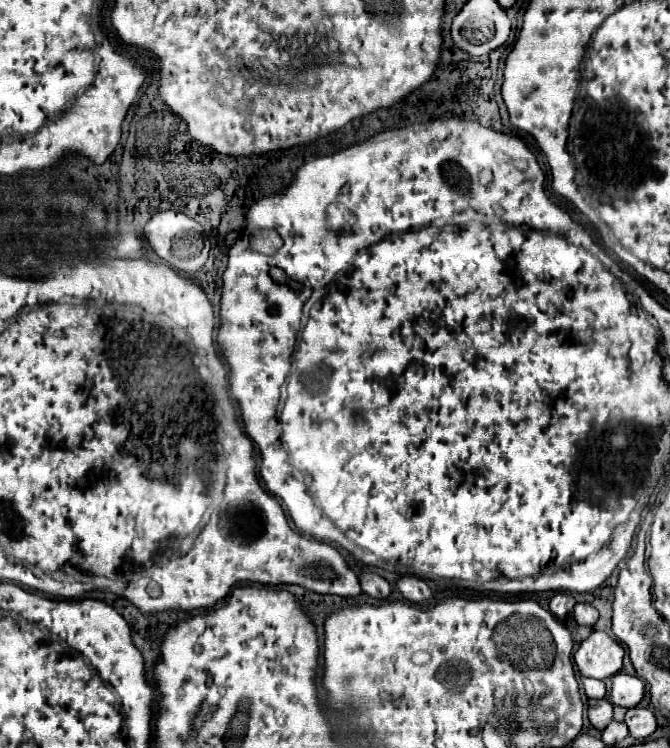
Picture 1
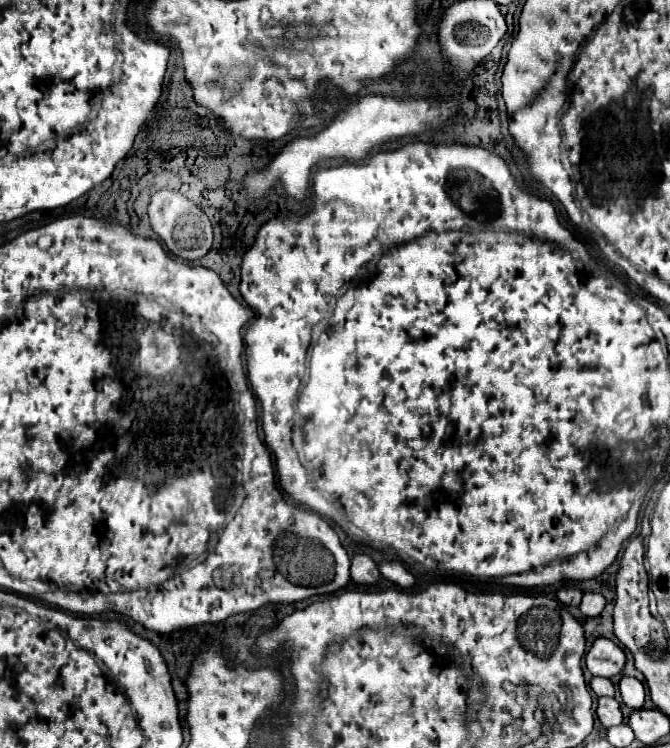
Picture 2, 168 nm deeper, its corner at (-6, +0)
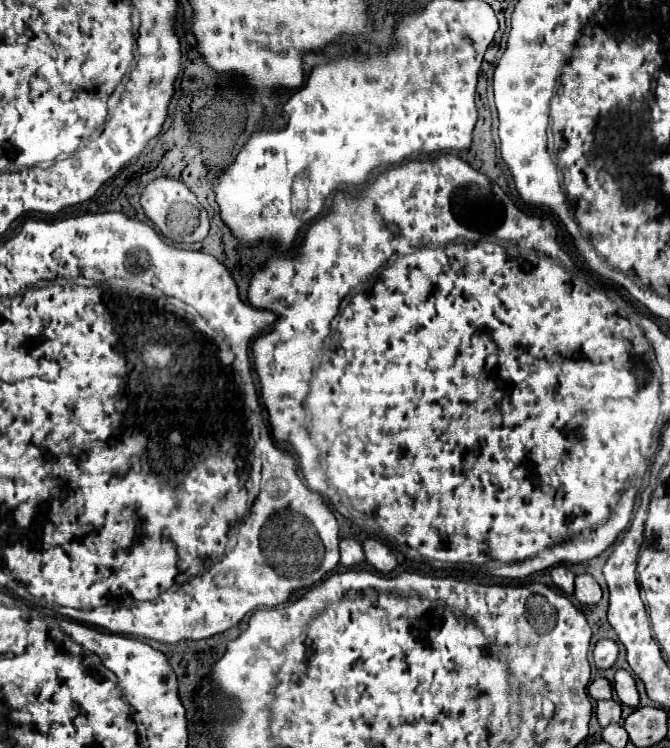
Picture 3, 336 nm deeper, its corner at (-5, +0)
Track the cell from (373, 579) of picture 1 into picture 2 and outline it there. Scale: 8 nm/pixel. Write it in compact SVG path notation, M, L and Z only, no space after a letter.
M357 554L351 560L351 574L353 574L353 582L361 586L375 586L381 578L377 564L365 554Z

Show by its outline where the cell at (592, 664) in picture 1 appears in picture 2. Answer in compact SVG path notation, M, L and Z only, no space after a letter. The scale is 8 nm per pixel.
M597 638L585 654L585 666L593 676L613 678L623 672L627 662L625 652L609 638Z

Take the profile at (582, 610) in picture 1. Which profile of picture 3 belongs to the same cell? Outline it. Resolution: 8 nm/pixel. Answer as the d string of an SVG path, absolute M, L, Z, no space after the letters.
M580 574L580 576L576 576L574 596L576 596L576 600L580 604L590 606L590 604L598 604L600 602L602 590L600 590L600 584L590 574Z

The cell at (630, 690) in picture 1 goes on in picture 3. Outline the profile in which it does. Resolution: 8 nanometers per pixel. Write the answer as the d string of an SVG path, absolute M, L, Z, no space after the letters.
M616 670L614 692L622 704L638 708L638 690L636 690L636 684L634 684L634 678L630 676L630 672Z

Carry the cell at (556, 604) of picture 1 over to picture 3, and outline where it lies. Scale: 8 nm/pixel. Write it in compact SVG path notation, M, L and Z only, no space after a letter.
M566 566L552 568L552 580L562 592L566 592L566 594L574 592L574 574Z

